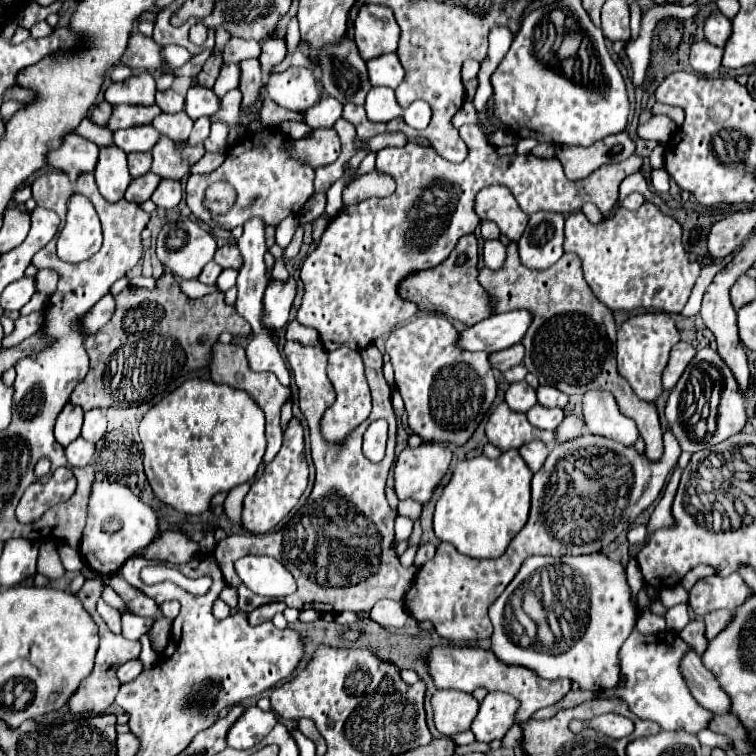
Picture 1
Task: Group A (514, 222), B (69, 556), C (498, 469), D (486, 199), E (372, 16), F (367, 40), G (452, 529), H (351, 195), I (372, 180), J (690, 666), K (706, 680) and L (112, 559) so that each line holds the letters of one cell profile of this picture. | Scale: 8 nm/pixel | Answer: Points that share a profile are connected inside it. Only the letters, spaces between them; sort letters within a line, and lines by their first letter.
A D
B
C G
E F
H I
J K
L

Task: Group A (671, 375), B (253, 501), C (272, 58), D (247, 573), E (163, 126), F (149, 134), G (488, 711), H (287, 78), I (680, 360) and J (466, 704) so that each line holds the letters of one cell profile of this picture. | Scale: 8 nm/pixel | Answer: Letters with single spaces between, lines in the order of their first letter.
A I
B
C
D
E
F
G
H
J

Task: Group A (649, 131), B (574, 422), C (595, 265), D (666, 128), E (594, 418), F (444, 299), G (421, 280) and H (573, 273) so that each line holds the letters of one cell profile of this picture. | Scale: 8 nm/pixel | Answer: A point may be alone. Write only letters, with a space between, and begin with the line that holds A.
A D
B
C
E
F G
H

